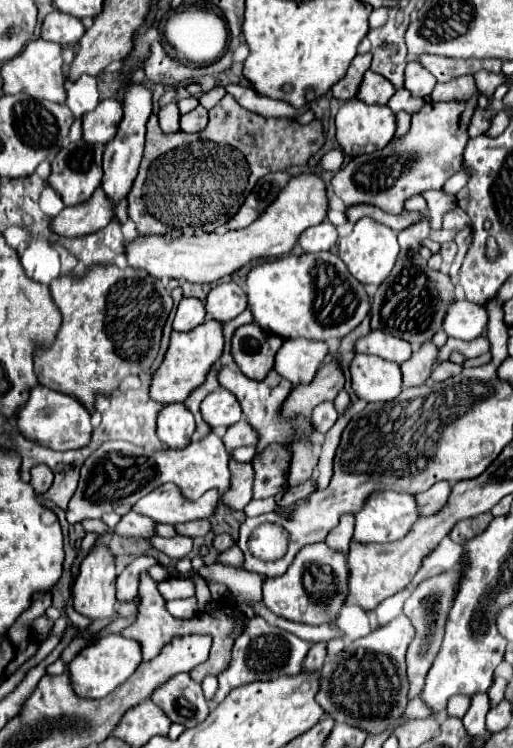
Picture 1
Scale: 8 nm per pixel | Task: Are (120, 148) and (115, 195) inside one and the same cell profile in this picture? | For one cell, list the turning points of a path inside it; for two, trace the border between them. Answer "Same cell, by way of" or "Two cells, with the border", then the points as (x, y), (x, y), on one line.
Same cell, by way of (117, 194)

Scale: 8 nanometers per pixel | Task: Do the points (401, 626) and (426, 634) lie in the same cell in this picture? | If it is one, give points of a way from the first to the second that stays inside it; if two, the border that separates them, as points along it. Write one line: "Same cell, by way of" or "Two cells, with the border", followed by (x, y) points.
Two cells, with the border (404, 614), (411, 620), (416, 630), (415, 639), (411, 642), (406, 653), (407, 676), (410, 684), (408, 697), (410, 699)

